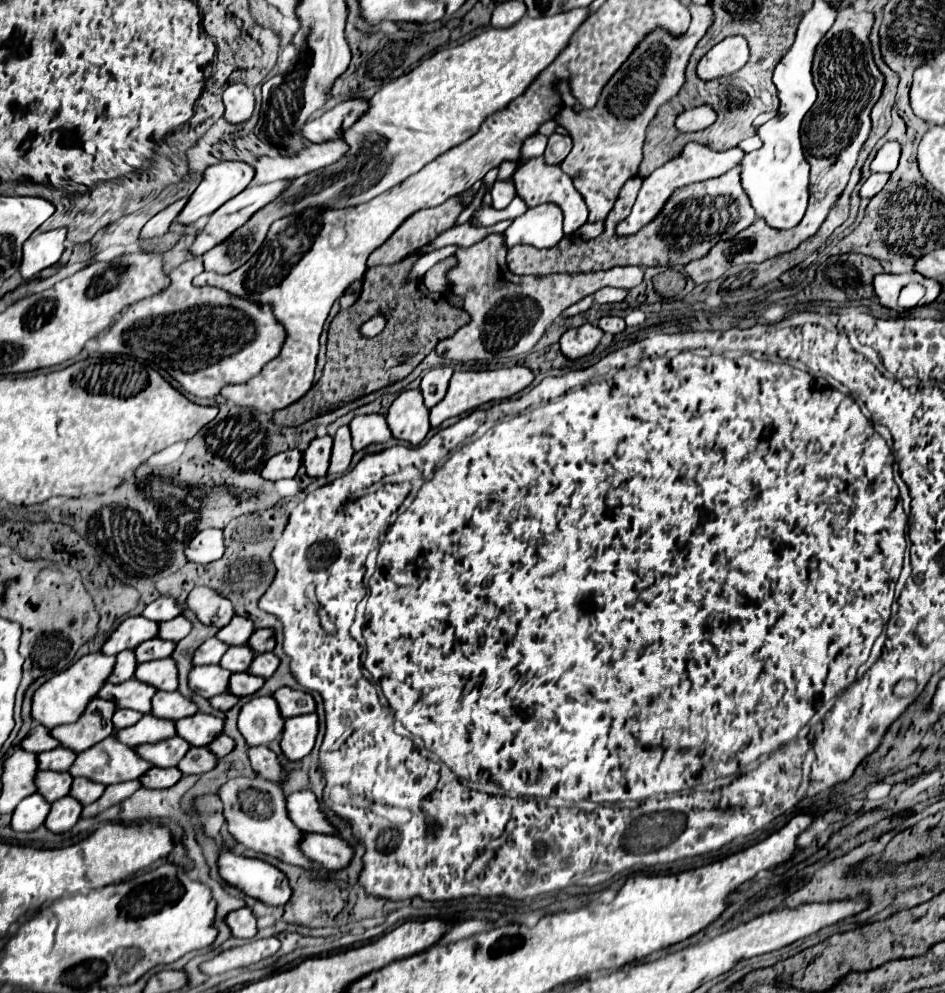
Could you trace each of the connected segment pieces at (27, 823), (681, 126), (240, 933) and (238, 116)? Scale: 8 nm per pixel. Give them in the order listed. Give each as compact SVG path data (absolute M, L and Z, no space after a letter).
M40 794L28 796L14 810L14 814L12 814L12 828L16 832L32 832L32 830L36 830L38 826L44 824L48 812L50 812L50 804Z
M700 106L700 108L682 112L676 118L676 128L680 132L698 132L698 130L704 130L706 126L710 126L712 122L714 122L714 110L710 106Z
M240 908L236 912L230 912L228 918L226 918L226 924L230 926L232 930L232 936L236 938L254 938L256 932L258 932L258 926L256 926L256 916L252 914L250 908Z
M232 84L226 88L226 92L222 94L224 106L226 106L226 114L224 118L232 124L238 122L246 122L252 116L254 110L254 94L246 84Z

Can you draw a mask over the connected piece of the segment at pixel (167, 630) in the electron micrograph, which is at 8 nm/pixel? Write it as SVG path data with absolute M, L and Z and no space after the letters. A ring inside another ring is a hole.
M178 616L178 618L174 618L174 620L162 622L162 624L160 624L160 632L158 632L158 636L160 636L162 640L178 642L178 640L186 638L190 632L192 632L192 622L186 620L184 616Z

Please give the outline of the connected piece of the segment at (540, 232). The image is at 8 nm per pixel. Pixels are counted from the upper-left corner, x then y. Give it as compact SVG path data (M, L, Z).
M542 204L528 208L526 214L518 216L512 226L504 232L508 248L514 244L530 244L536 248L554 248L562 232L562 210L558 204Z

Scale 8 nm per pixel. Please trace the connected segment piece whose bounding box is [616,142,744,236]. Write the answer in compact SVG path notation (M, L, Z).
M688 142L684 146L684 150L676 158L672 158L670 162L666 162L664 166L654 170L648 178L644 178L644 184L640 188L640 194L638 194L636 204L632 208L632 214L616 226L618 236L632 236L632 234L640 232L646 224L650 224L650 220L654 220L654 216L658 216L658 212L662 212L666 200L672 196L674 190L678 190L678 188L682 188L686 184L694 184L694 182L702 182L702 180L708 180L708 178L722 176L728 170L732 170L734 166L738 166L742 156L744 156L744 150L740 150L740 148L716 152L716 150L710 150L706 144Z

